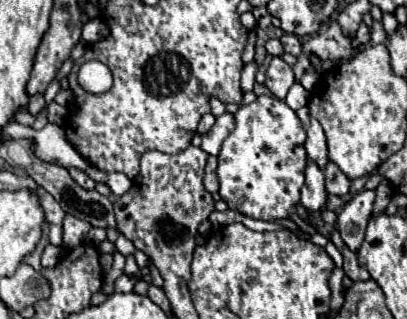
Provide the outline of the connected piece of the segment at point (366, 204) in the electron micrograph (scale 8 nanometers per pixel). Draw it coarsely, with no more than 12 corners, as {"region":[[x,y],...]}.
{"region":[[375,192],[357,194],[339,212],[337,230],[353,252],[365,238]]}

